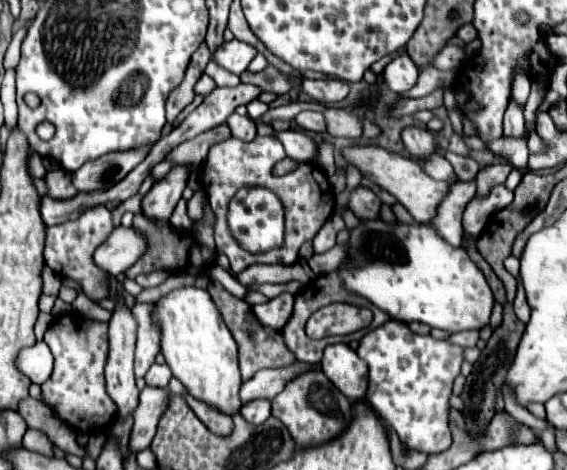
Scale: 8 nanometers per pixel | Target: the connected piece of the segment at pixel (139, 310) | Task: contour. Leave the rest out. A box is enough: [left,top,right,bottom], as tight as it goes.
[131,304,159,378]

